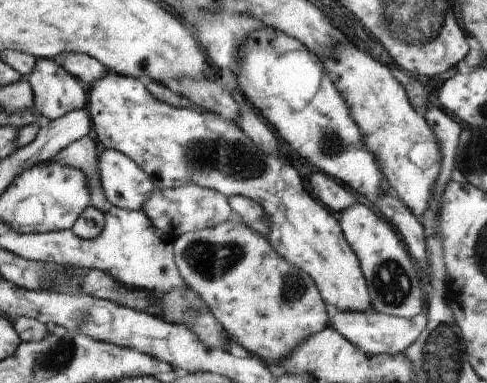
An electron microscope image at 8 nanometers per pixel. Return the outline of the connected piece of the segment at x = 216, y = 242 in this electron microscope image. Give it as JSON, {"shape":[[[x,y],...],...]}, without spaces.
{"shape":[[[237,217],[214,228],[185,232],[174,238],[174,257],[177,259],[178,272],[186,280],[187,287],[209,307],[230,339],[254,357],[278,363],[299,345],[299,341],[327,328],[329,317],[325,313],[325,301],[314,278],[288,262],[267,238]]]}

